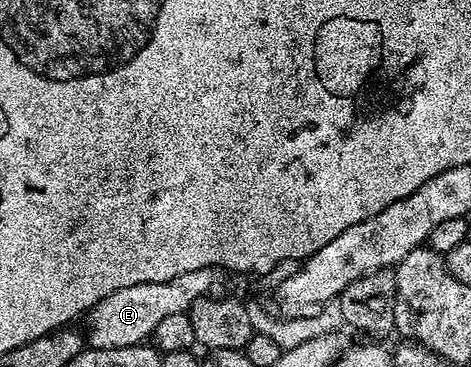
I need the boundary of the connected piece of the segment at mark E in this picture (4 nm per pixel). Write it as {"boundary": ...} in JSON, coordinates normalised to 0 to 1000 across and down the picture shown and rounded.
{"boundary":[[[452,730],[412,733],[412,744],[386,744],[378,755],[361,755],[361,766],[333,771],[304,771],[301,777],[274,777],[270,787],[251,787],[251,798],[234,798],[217,820],[208,820],[185,850],[187,902],[183,899],[183,935],[187,946],[208,951],[259,951],[268,940],[306,935],[335,891],[344,864],[369,864],[369,853],[395,853],[416,828],[418,815],[429,815],[452,801],[459,782],[461,741]]]}

